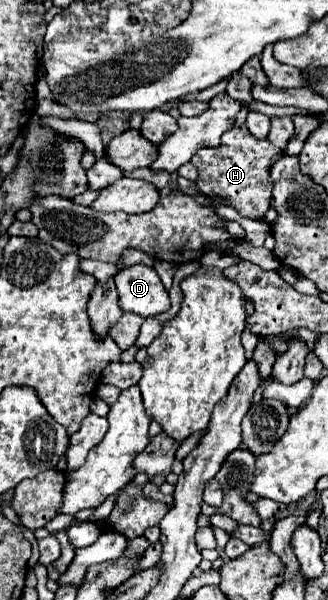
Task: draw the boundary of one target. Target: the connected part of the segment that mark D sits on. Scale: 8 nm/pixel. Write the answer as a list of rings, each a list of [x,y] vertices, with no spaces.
[[[134,264],[122,268],[122,272],[114,278],[114,284],[118,290],[118,304],[122,312],[150,318],[170,308],[168,292],[164,290],[156,270],[150,266]]]

